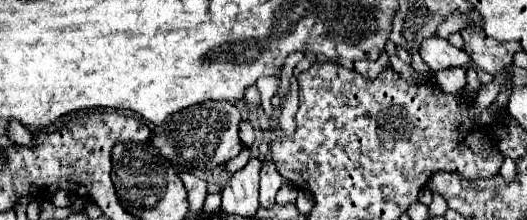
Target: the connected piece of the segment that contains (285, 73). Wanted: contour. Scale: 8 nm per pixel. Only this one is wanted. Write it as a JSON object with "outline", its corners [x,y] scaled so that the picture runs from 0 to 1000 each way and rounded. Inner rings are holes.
{"outline":[[[558,241],[554,259],[546,259],[546,268],[539,277],[539,305],[531,314],[531,386],[528,386],[528,414],[524,414],[524,432],[516,441],[516,477],[520,477],[524,495],[535,486],[535,450],[539,450],[539,441],[546,432],[546,414],[550,414],[550,359],[554,359],[556,314],[573,259],[577,259],[573,241]]]}

